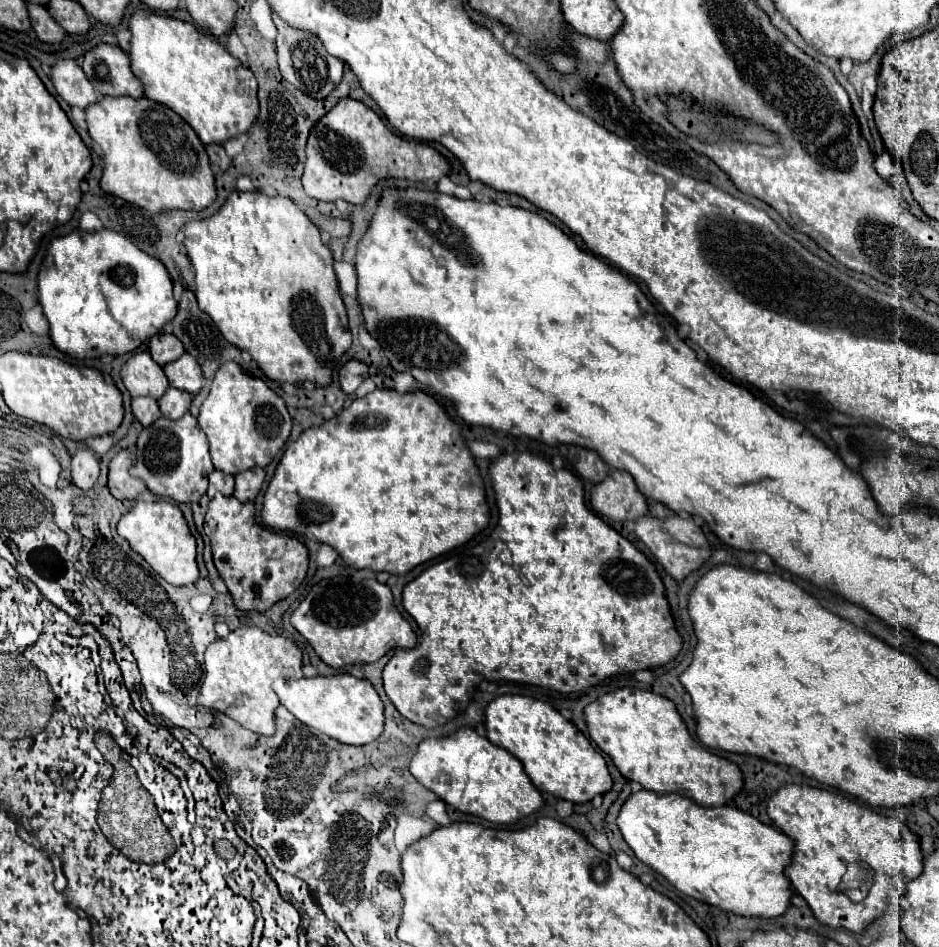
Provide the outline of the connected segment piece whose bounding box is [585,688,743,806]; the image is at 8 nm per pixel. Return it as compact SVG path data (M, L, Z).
M619 688L599 696L585 708L591 740L611 756L627 780L639 782L657 794L689 794L699 806L723 806L743 788L741 770L701 746L683 724L675 704L639 688Z

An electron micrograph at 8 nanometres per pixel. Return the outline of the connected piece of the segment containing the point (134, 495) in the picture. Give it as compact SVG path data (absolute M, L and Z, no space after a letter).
M121 450L109 464L109 492L117 500L137 500L141 490L147 486L129 474L129 468L135 464L135 454Z

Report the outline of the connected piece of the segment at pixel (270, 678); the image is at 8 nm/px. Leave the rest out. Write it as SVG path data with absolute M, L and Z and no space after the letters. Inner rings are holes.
M257 626L237 628L207 648L205 680L199 688L197 704L227 714L255 734L273 736L279 698L271 686L277 678L303 678L301 666L301 650L295 642L283 636L269 636Z

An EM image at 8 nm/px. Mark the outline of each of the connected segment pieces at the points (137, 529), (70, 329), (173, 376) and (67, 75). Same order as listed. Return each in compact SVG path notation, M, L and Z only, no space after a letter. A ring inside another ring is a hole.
M137 500L135 506L119 520L117 534L125 538L131 550L143 556L147 564L169 584L189 586L199 580L199 568L195 562L195 538L189 532L189 526L179 506L165 500L157 500L157 502Z
M75 230L63 238L53 238L39 270L39 302L51 324L51 340L55 348L77 360L133 352L145 342L145 338L161 332L161 328L177 314L173 282L167 268L115 230Z
M183 354L181 358L177 358L175 362L167 364L165 374L169 378L169 384L173 388L185 390L189 394L199 394L203 388L203 372L199 362L195 362L195 358L191 358L191 354Z
M59 60L53 66L53 86L57 94L69 104L69 106L79 106L87 108L97 102L97 92L93 90L91 82L87 82L87 76L83 74L81 66L75 60Z

